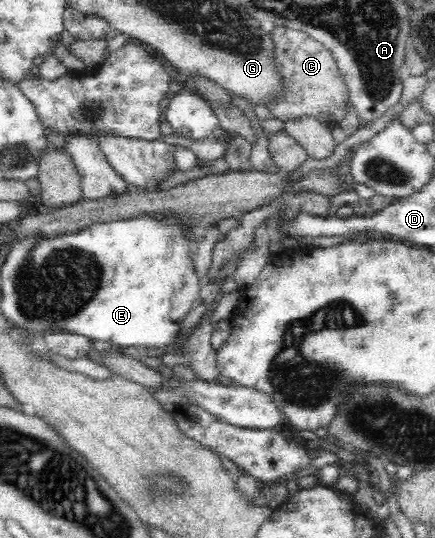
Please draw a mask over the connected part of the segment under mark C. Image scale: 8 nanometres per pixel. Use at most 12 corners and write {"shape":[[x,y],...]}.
{"shape":[[276,25],[274,70],[284,123],[306,116],[331,130],[350,100],[332,53]]}

